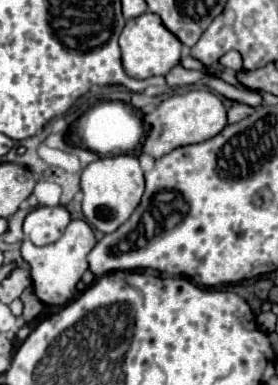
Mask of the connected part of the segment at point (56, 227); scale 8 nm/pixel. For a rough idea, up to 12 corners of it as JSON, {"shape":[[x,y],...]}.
{"shape":[[37,207],[23,233],[33,245],[55,243],[71,221],[65,207]]}

